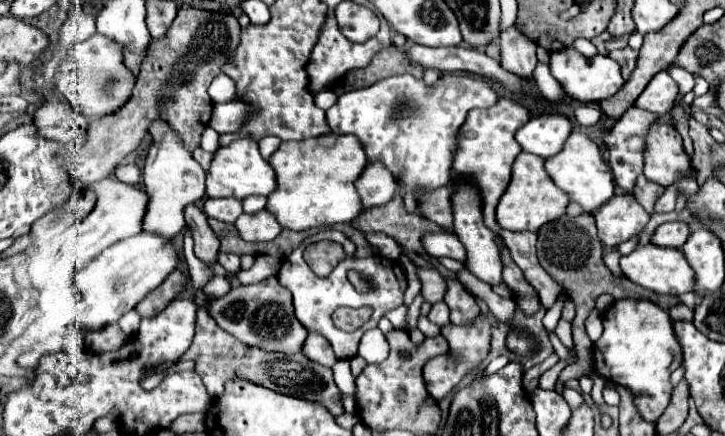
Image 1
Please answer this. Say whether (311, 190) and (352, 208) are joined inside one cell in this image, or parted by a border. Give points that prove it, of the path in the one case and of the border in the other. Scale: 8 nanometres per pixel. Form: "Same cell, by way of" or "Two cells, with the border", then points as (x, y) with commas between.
Same cell, by way of (332, 198)

